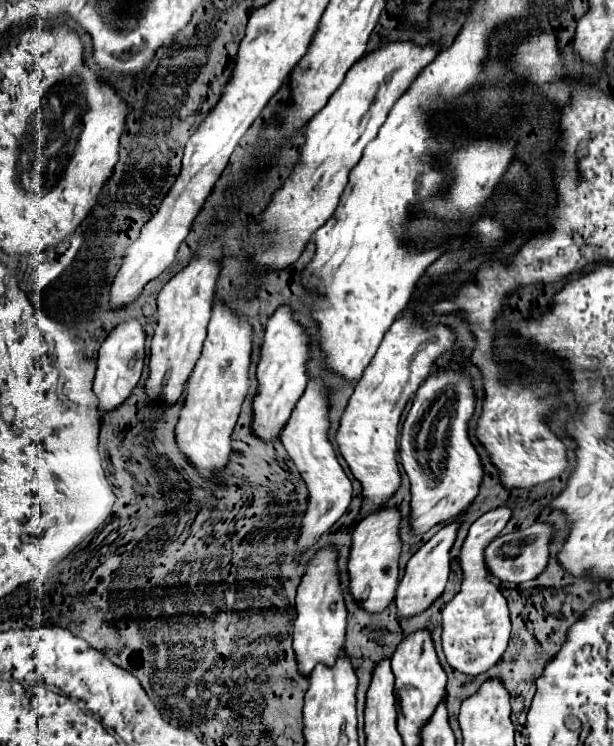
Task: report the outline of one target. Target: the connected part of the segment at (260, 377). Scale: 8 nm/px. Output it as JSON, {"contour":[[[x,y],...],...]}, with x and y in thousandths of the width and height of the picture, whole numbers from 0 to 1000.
{"contour":[[[454,412],[432,438],[432,452],[419,487],[419,524],[412,532],[412,559],[409,559],[409,578],[415,586],[435,594],[441,594],[445,588],[451,591],[458,586],[458,578],[464,575],[500,516],[497,503],[500,479],[503,479],[503,462],[497,441],[477,430],[477,417],[471,412]]]}

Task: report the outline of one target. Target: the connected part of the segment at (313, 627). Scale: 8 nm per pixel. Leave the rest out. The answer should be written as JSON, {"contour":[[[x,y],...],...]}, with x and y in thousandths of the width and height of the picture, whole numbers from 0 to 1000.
{"contour":[[[542,731],[513,741],[500,760],[500,768],[484,790],[484,830],[477,838],[477,873],[484,883],[484,897],[490,905],[503,908],[516,889],[542,894],[552,875],[559,873],[559,851],[565,838],[565,816],[559,808],[559,795],[549,771],[549,739]]]}

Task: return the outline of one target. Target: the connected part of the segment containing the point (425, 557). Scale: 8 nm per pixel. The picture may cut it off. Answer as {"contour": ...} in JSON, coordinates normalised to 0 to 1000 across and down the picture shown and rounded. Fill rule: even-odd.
{"contour":[[[731,701],[725,704],[718,712],[712,712],[712,717],[695,725],[663,755],[660,763],[660,773],[650,779],[647,784],[647,798],[643,798],[643,811],[647,811],[647,824],[650,830],[666,830],[673,824],[682,824],[689,819],[695,819],[721,795],[725,782],[728,782],[728,771],[731,771],[731,739],[741,728],[744,720],[744,701]]]}

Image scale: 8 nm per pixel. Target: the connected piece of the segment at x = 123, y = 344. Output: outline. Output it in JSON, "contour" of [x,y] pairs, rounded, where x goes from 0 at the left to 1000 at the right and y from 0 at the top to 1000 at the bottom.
{"contour":[[[207,430],[184,441],[184,446],[168,457],[158,481],[158,500],[151,508],[151,527],[158,529],[161,546],[161,564],[171,554],[187,551],[200,538],[213,529],[217,519],[226,513],[236,481],[236,446],[226,430]]]}

